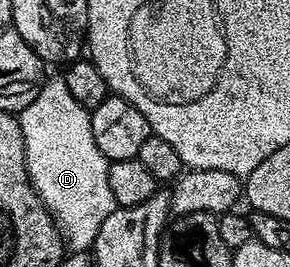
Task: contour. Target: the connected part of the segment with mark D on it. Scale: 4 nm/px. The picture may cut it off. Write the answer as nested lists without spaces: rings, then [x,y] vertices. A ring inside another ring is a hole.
[[[48,78],[37,97],[25,110],[18,112],[17,118],[23,134],[27,175],[31,178],[32,187],[39,194],[39,200],[51,212],[60,232],[69,240],[70,250],[87,251],[95,242],[97,229],[101,229],[101,221],[105,221],[105,217],[109,217],[109,213],[113,213],[117,206],[113,189],[109,189],[109,161],[103,156],[101,149],[97,149],[97,141],[93,141],[88,108],[79,104],[73,93],[69,93],[66,78]]]

